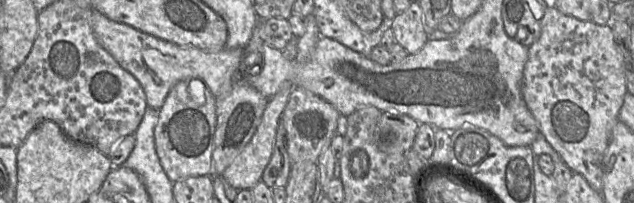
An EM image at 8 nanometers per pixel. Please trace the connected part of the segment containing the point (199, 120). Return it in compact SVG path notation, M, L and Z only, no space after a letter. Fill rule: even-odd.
M189 79L178 82L168 93L161 109L158 122L154 128L156 153L167 177L178 181L192 176L210 176L212 171L212 151L216 128L216 97L205 87L205 103L198 105L190 97L187 84Z

